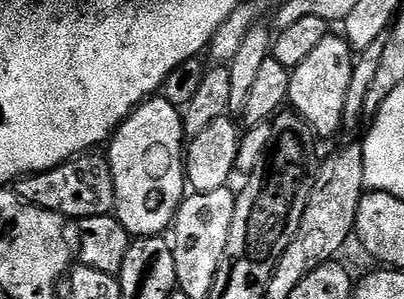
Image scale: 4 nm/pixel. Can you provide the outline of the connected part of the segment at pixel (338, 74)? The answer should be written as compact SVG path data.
M330 34L291 69L289 74L288 103L292 111L304 120L314 137L333 136L342 131L343 102L347 102L347 86L351 86L351 70L355 59L354 51L344 35Z

